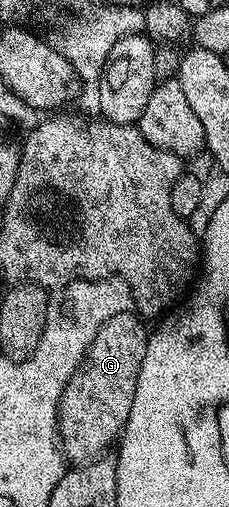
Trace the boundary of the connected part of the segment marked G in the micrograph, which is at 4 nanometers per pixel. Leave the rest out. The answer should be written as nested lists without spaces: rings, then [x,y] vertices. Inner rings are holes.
[[[134,312],[109,318],[96,332],[96,336],[90,339],[86,358],[64,388],[62,403],[58,405],[58,433],[60,445],[71,463],[81,464],[105,455],[109,451],[106,449],[119,441],[122,431],[126,428],[126,421],[132,412],[132,400],[136,396],[136,380],[140,376],[140,364],[144,360],[148,337],[148,329],[146,330],[141,320],[143,321]]]

